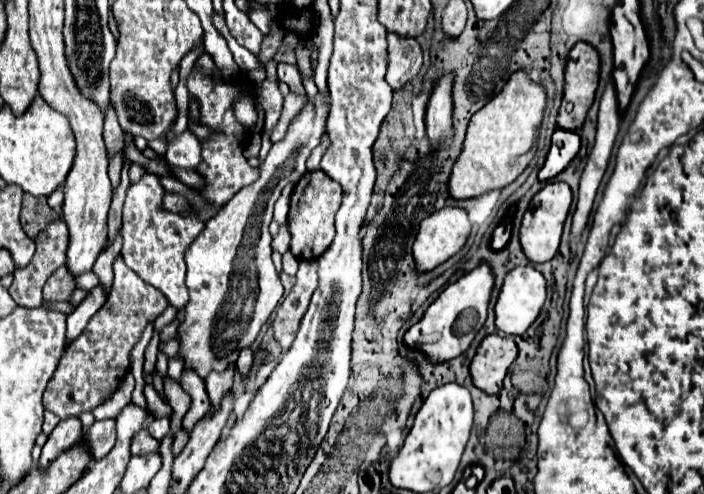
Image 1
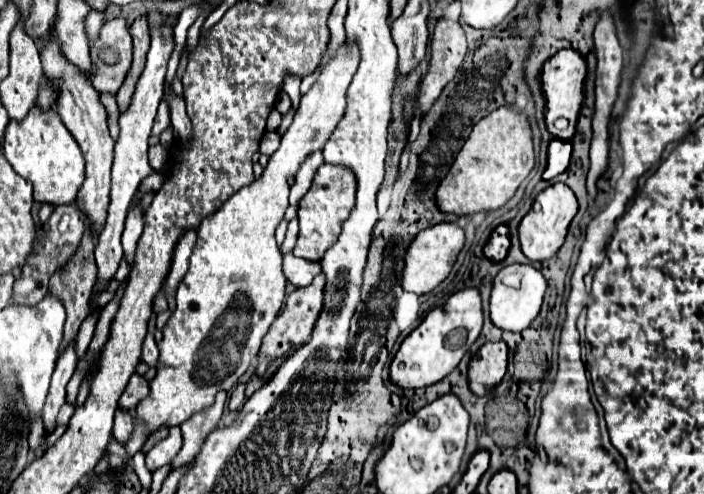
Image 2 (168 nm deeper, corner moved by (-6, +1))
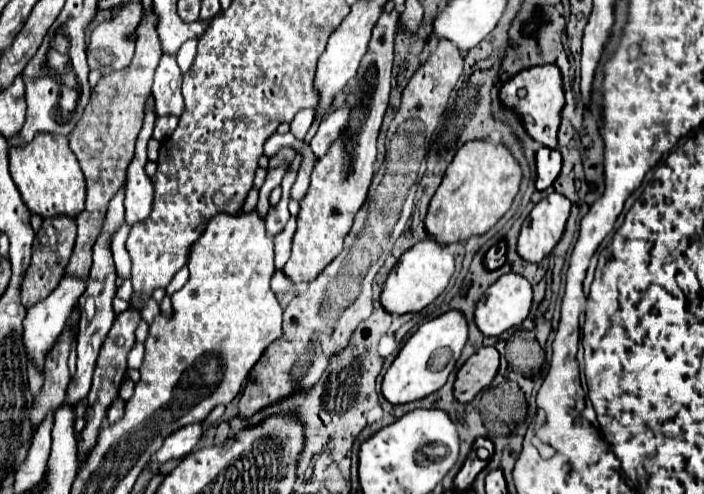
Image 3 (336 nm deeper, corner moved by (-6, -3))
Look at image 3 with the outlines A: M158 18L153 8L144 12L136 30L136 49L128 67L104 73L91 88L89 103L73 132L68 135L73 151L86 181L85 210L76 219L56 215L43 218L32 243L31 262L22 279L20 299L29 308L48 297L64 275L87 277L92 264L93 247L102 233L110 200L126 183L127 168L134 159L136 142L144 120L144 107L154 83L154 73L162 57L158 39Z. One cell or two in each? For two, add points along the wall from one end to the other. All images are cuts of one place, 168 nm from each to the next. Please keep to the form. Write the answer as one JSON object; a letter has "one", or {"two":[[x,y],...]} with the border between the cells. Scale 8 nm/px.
{"A":{"two":[[75,219],[76,235],[66,264],[66,273]]}}

